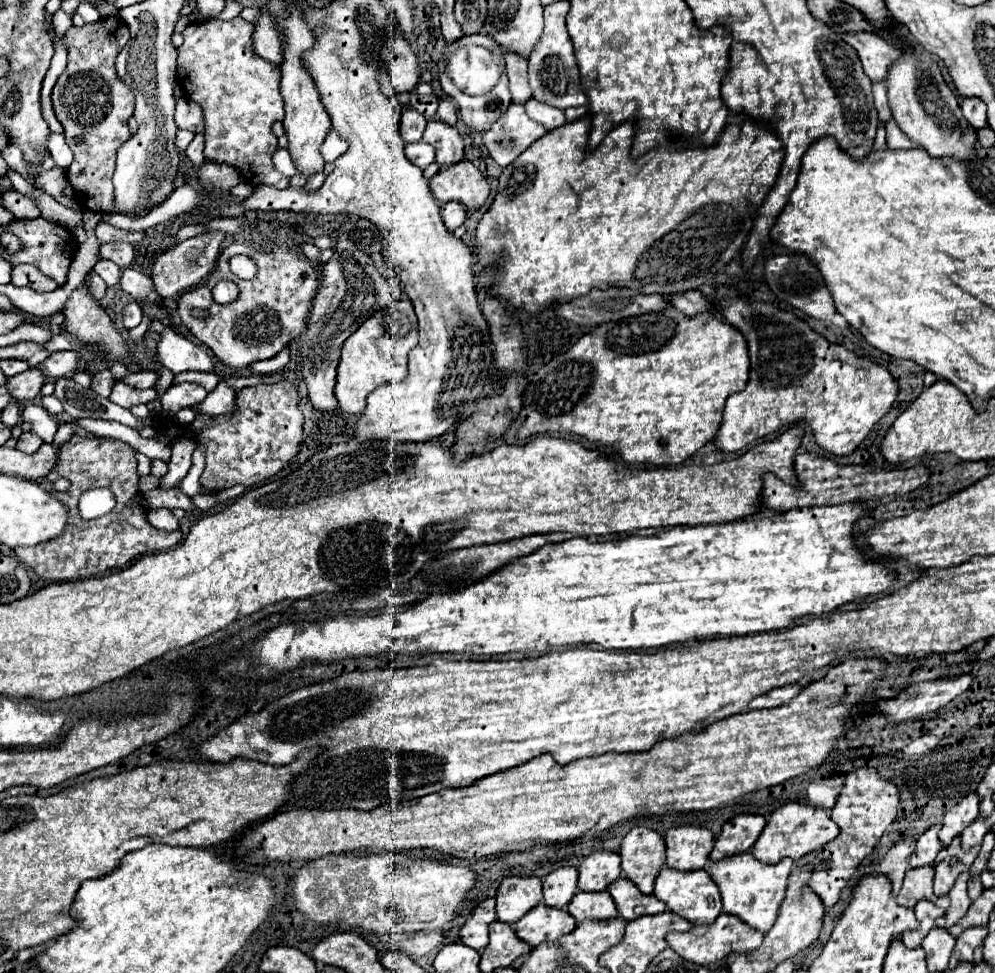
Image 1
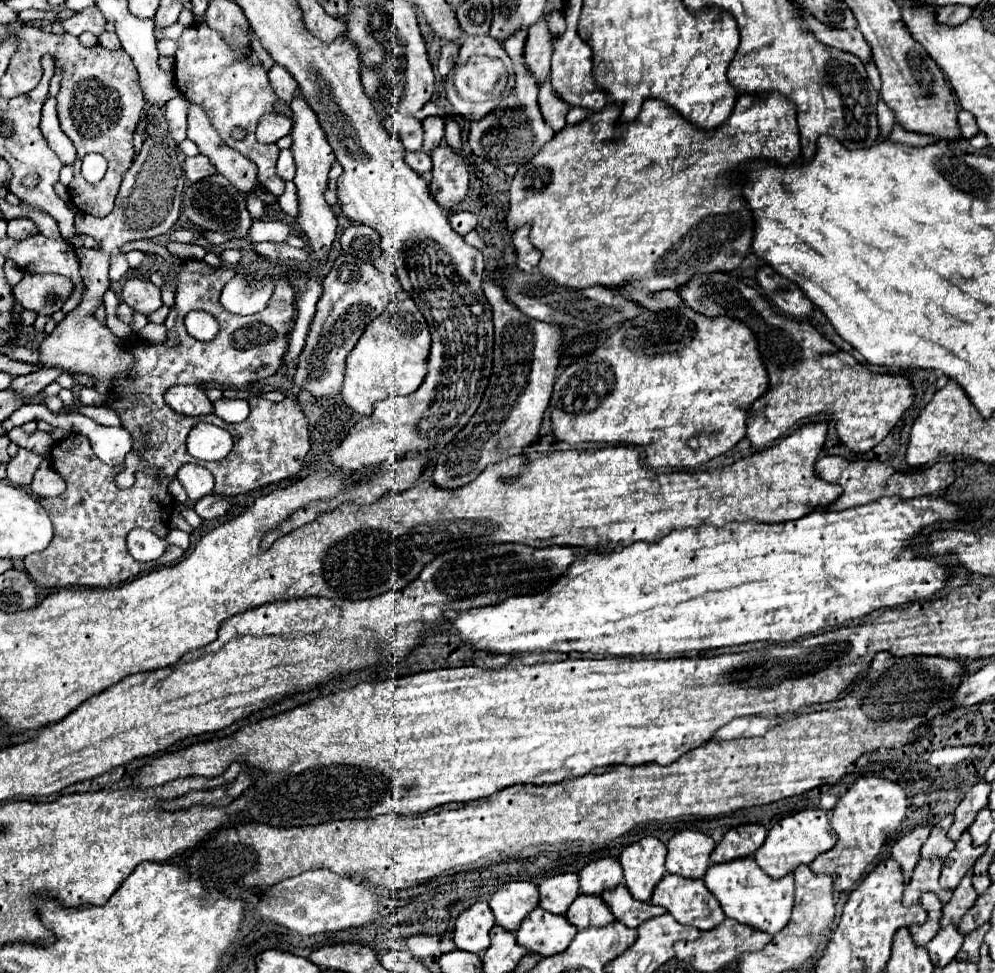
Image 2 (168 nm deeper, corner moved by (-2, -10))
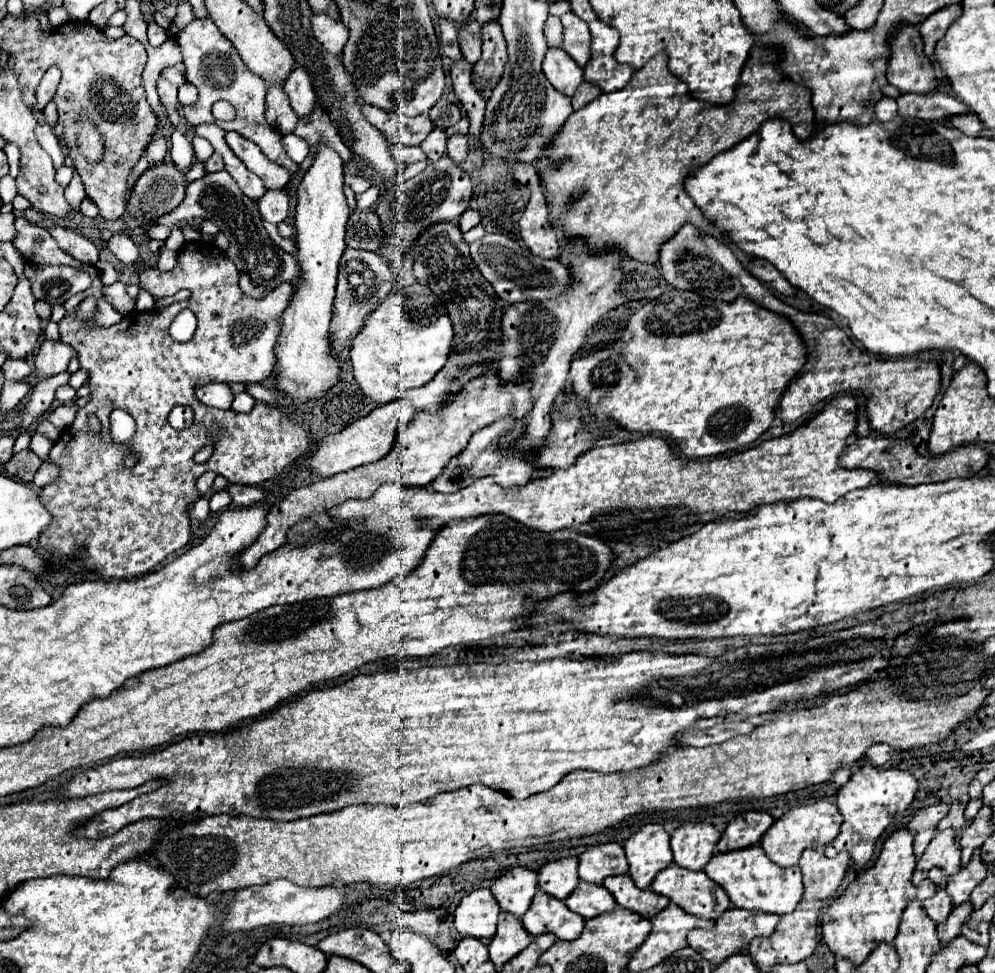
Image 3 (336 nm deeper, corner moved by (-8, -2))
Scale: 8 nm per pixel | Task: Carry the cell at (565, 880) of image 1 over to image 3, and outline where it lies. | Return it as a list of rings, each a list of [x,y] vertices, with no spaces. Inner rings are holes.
[[[577,858],[553,860],[539,870],[539,890],[547,892],[557,900],[567,900],[577,884]]]

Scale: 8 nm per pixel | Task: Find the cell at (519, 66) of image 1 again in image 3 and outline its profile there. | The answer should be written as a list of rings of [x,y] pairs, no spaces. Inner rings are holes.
[[[549,16],[545,20],[545,38],[547,38],[547,44],[551,48],[561,48],[561,42],[563,42],[563,26],[561,26],[561,20],[557,16]]]

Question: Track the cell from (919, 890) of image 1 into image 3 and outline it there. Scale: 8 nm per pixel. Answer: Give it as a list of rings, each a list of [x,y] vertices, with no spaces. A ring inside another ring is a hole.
[[[943,830],[935,834],[935,838],[929,842],[929,848],[917,862],[913,884],[921,884],[927,878],[927,872],[931,868],[941,868],[947,872],[947,876],[955,876],[961,868],[959,858],[961,858],[961,850],[955,844],[953,830]]]

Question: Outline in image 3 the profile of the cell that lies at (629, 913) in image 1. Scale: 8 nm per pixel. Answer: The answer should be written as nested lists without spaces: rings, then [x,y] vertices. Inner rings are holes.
[[[627,874],[609,876],[609,880],[605,880],[603,886],[613,894],[613,898],[621,908],[627,908],[639,916],[645,916],[647,920],[653,918],[671,902],[667,896],[655,894],[653,890],[639,890]]]

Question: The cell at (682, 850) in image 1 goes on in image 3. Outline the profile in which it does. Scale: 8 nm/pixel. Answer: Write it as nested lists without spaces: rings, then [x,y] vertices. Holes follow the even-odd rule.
[[[689,822],[675,828],[671,834],[673,862],[689,870],[703,870],[711,860],[719,838],[721,832],[707,822]]]

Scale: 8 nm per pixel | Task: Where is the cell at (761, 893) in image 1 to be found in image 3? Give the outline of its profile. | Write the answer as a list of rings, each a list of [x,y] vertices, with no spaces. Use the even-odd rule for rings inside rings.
[[[759,844],[749,848],[741,848],[735,852],[715,852],[715,856],[705,866],[705,872],[711,880],[715,880],[729,896],[735,908],[745,908],[753,912],[769,912],[769,914],[789,914],[801,900],[803,882],[799,866],[781,868],[773,864]]]

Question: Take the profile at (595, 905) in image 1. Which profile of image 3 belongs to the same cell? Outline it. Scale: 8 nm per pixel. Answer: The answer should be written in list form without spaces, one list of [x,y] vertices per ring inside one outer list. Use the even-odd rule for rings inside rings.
[[[579,882],[579,886],[573,890],[573,894],[565,900],[567,908],[575,914],[579,914],[581,918],[589,920],[593,916],[611,912],[613,908],[617,908],[617,902],[613,900],[613,896],[609,894],[609,890],[601,884],[585,884]]]

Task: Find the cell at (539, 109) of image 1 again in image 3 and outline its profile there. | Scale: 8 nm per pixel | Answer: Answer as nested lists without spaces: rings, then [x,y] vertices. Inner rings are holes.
[[[561,48],[547,50],[545,60],[543,60],[543,72],[547,80],[553,84],[553,88],[557,88],[557,92],[565,96],[573,96],[579,84],[583,82],[581,68]]]

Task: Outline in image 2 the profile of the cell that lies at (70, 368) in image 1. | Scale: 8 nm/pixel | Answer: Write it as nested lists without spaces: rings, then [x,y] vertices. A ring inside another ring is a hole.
[[[43,368],[43,370],[35,370],[27,376],[17,376],[11,382],[11,390],[17,392],[23,398],[33,398],[37,396],[45,386],[49,386],[53,380],[57,380],[57,376],[61,374],[61,370],[57,368]]]

